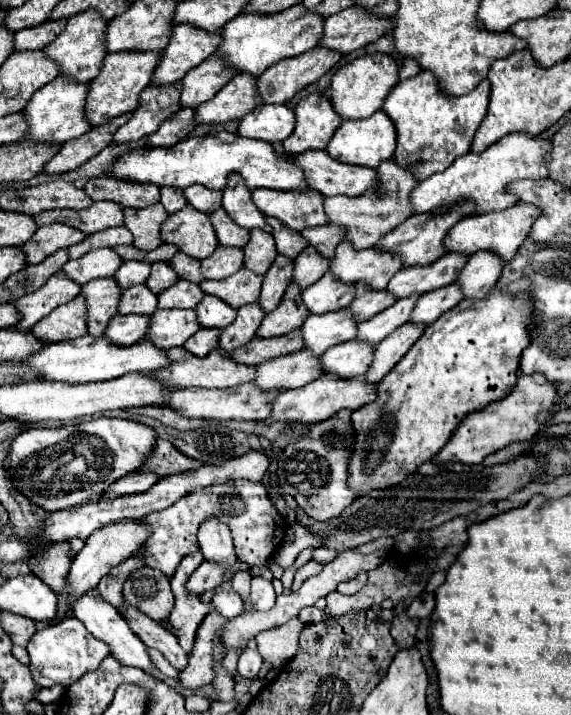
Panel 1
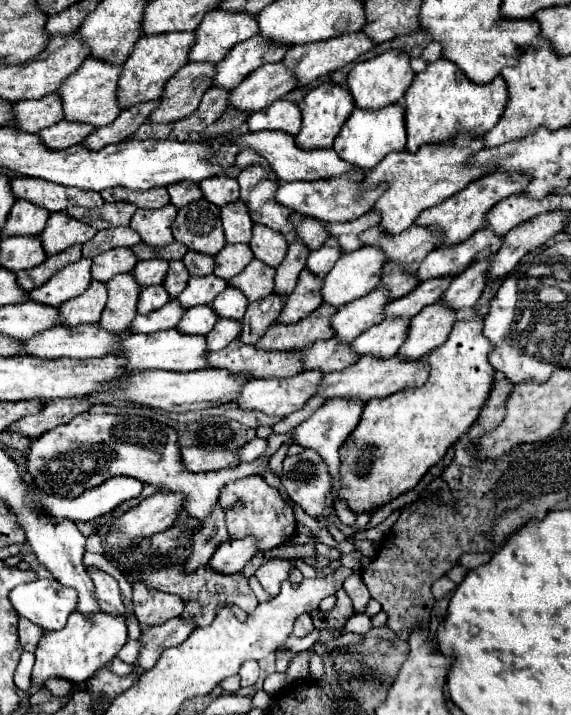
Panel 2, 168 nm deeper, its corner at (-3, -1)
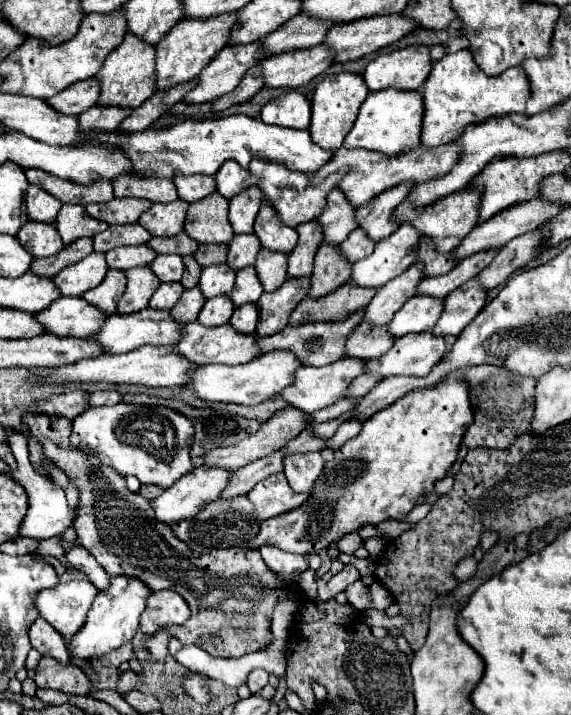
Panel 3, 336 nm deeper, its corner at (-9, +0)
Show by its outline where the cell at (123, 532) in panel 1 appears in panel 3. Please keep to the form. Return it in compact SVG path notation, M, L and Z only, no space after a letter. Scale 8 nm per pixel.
M196 467L190 475L178 479L170 489L152 501L152 509L160 523L172 525L194 517L208 503L216 501L230 479L230 471Z

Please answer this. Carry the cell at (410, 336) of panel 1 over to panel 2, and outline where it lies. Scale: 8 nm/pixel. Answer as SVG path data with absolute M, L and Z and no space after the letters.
M440 300L430 304L420 312L420 316L412 318L410 334L398 352L410 360L430 354L434 348L444 344L454 322L456 322L456 312L448 308L448 304Z

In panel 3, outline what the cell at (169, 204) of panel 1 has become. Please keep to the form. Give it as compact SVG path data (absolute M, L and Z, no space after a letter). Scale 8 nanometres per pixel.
M176 175L174 185L178 189L178 197L186 203L194 203L204 199L206 195L216 191L216 181L210 175Z

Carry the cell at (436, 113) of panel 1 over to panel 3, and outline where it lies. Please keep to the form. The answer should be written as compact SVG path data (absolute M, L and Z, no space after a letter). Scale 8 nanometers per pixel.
M468 49L444 55L432 67L420 93L424 99L424 121L420 141L424 147L430 149L456 139L468 123L482 123L490 117L500 117L508 113L524 113L526 103L530 99L530 87L522 67L512 67L498 77L488 77L478 69Z

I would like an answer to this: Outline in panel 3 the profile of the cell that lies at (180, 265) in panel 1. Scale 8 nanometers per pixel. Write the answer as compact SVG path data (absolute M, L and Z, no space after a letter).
M200 245L198 251L194 253L194 259L204 269L210 265L226 263L226 253L228 253L228 245Z

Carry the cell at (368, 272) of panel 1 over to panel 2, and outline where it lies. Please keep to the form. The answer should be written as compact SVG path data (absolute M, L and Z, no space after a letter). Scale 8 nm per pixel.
M378 226L368 228L362 236L364 244L376 244L380 246L388 260L394 260L402 266L406 266L410 272L416 272L422 264L422 260L438 248L442 242L442 230L440 228L424 228L424 226L410 226L406 232L400 232L398 236L388 236Z

